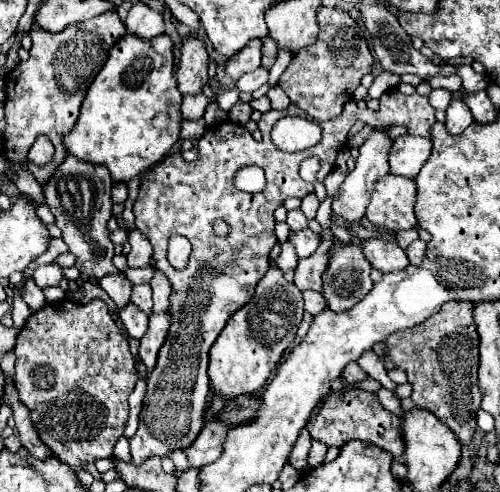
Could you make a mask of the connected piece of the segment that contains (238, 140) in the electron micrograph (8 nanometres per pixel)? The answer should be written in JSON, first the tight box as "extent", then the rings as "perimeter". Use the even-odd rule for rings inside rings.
{"extent":[129,90,437,464],"perimeter":[[[387,90],[383,96],[381,96],[381,108],[375,112],[375,110],[369,110],[369,108],[365,108],[365,114],[363,114],[363,110],[357,106],[357,102],[355,100],[349,100],[349,104],[345,104],[345,108],[343,108],[343,112],[341,112],[341,116],[337,116],[337,118],[333,118],[331,122],[317,122],[319,126],[321,126],[321,130],[323,130],[323,138],[321,138],[321,142],[317,144],[317,146],[313,146],[313,148],[307,148],[307,150],[301,150],[301,152],[283,152],[283,150],[279,150],[273,142],[271,142],[271,128],[273,128],[273,124],[281,118],[281,116],[305,116],[299,108],[295,108],[295,106],[289,106],[287,108],[287,112],[285,110],[269,110],[269,112],[265,112],[263,116],[261,116],[261,120],[259,120],[259,130],[261,130],[261,134],[263,134],[263,140],[261,142],[255,142],[253,140],[253,136],[247,132],[247,128],[245,126],[241,126],[241,124],[237,124],[237,122],[223,122],[223,124],[217,124],[217,126],[211,126],[201,138],[199,138],[199,144],[197,144],[197,150],[199,150],[199,158],[197,160],[193,160],[193,162],[185,162],[179,154],[177,156],[169,156],[169,158],[165,158],[159,166],[155,166],[155,170],[153,172],[149,172],[143,180],[141,180],[141,188],[139,188],[139,196],[137,196],[137,200],[135,200],[135,206],[133,206],[133,214],[135,214],[135,228],[137,230],[141,230],[143,234],[145,234],[145,238],[151,242],[151,246],[153,246],[153,258],[157,260],[155,262],[155,268],[157,270],[161,270],[169,280],[171,280],[171,284],[173,284],[173,294],[171,294],[171,316],[173,316],[173,324],[171,324],[171,330],[169,330],[169,334],[167,334],[167,340],[165,340],[165,344],[163,344],[163,348],[159,350],[159,358],[157,358],[157,366],[151,370],[151,374],[149,374],[149,378],[147,378],[147,394],[145,394],[145,400],[143,400],[143,410],[141,410],[141,418],[139,418],[139,430],[135,432],[135,436],[131,436],[129,438],[129,444],[131,444],[131,456],[133,456],[133,464],[143,464],[147,458],[151,458],[151,456],[167,456],[171,450],[175,450],[175,448],[187,448],[195,438],[197,438],[197,434],[201,432],[201,428],[203,428],[203,410],[205,410],[205,406],[207,406],[207,392],[209,392],[209,376],[207,376],[207,362],[209,362],[209,348],[213,346],[213,342],[217,340],[217,336],[221,334],[221,330],[225,328],[225,324],[227,324],[227,320],[231,318],[231,314],[235,314],[239,308],[243,308],[251,298],[253,298],[253,292],[255,292],[255,286],[257,286],[257,282],[263,278],[263,274],[269,270],[269,252],[271,252],[271,248],[277,244],[277,236],[275,236],[275,218],[273,218],[273,212],[285,202],[285,198],[289,198],[289,196],[295,196],[295,198],[305,198],[307,194],[311,194],[313,192],[313,184],[309,184],[309,182],[305,182],[305,180],[301,180],[301,176],[299,176],[299,164],[301,164],[301,160],[305,160],[305,158],[309,158],[309,156],[319,156],[321,158],[321,170],[319,170],[319,174],[317,174],[317,180],[319,182],[323,182],[323,178],[329,174],[329,170],[333,170],[335,168],[335,158],[337,158],[337,152],[341,150],[341,146],[345,144],[345,140],[347,140],[347,134],[349,134],[349,130],[353,128],[353,124],[355,122],[359,122],[359,120],[363,120],[365,124],[371,124],[371,126],[393,126],[393,124],[401,124],[401,126],[405,126],[407,130],[409,130],[409,134],[411,136],[423,136],[423,138],[431,138],[431,134],[429,134],[429,130],[431,130],[431,126],[437,122],[437,118],[435,118],[435,108],[429,104],[429,98],[427,96],[419,96],[419,94],[413,94],[413,96],[405,96],[405,94],[401,94],[399,90]],[[243,166],[261,166],[263,170],[265,170],[265,178],[267,178],[267,186],[265,186],[265,190],[263,192],[259,192],[259,194],[249,194],[249,192],[243,192],[243,190],[239,190],[239,188],[235,188],[235,184],[233,184],[233,176],[235,176],[235,172],[237,170],[241,170]],[[217,218],[223,218],[229,226],[231,226],[231,234],[227,236],[227,238],[219,238],[219,236],[215,236],[213,234],[213,220],[217,220]],[[173,234],[181,234],[181,236],[185,236],[189,242],[191,242],[191,246],[193,246],[193,252],[191,252],[191,258],[189,258],[189,264],[185,266],[185,270],[183,272],[179,272],[177,268],[171,268],[171,264],[169,264],[169,260],[167,260],[167,242],[169,242],[169,238],[173,236]]]}

